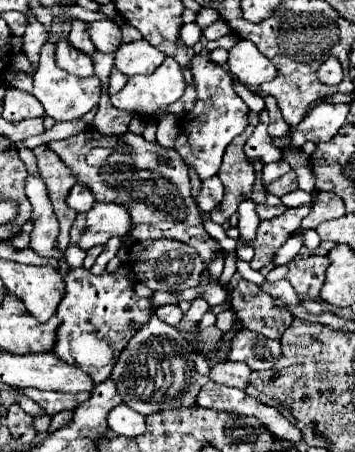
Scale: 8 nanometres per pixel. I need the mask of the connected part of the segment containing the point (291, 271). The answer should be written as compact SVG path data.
M310 255L300 261L276 267L270 271L268 281L286 279L292 283L300 299L318 299L330 260L327 256Z

